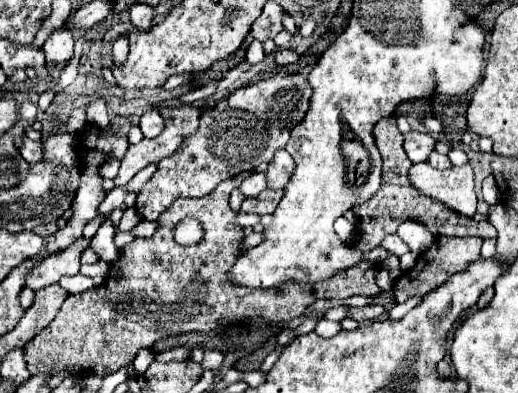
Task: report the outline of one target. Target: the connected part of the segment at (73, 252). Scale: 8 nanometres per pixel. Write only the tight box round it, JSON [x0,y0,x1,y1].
[27,238,91,290]

